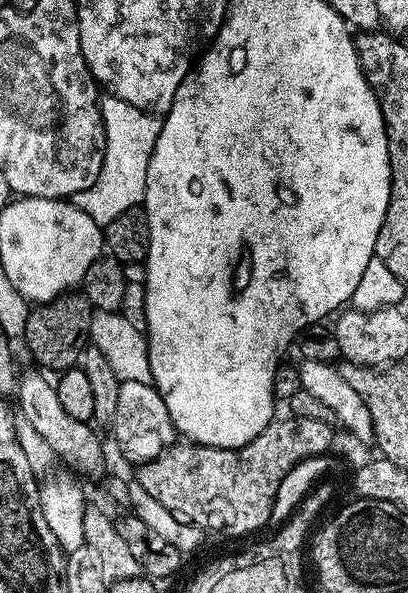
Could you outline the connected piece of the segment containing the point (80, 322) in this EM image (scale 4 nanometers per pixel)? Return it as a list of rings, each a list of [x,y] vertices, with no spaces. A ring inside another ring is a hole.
[[[83,293],[59,295],[49,303],[41,303],[29,310],[26,329],[22,336],[23,342],[28,342],[29,353],[41,363],[41,368],[49,367],[44,369],[53,371],[52,373],[66,371],[79,364],[83,349],[90,339],[88,330],[93,314],[94,308]]]

